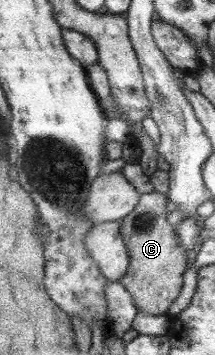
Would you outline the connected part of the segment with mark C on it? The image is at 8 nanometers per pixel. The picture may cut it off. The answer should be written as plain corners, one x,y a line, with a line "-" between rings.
155,190
139,194
137,205
118,222
119,236
127,249
129,267
118,282
131,296
135,308
143,314
166,314
184,282
186,253
179,245
175,229
165,220
167,198

